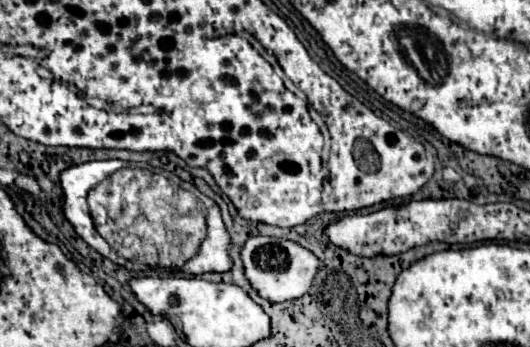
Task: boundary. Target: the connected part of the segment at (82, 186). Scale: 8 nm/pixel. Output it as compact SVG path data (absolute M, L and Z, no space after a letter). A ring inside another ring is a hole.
M94 160L94 162L84 162L84 164L78 164L78 166L70 166L68 170L62 170L60 172L60 186L62 186L62 192L64 192L64 216L66 220L74 226L76 234L88 244L92 246L96 252L100 252L102 256L110 258L112 262L122 262L122 258L108 246L108 242L94 230L94 224L92 224L92 218L88 214L88 204L86 204L86 194L92 186L96 186L98 182L102 182L108 174L116 172L118 168L124 168L124 166L134 166L126 160Z

